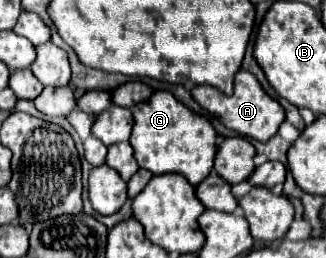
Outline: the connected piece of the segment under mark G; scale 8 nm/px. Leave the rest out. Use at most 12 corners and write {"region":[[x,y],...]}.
{"region":[[166,90],[136,104],[140,168],[198,186],[216,132]]}

